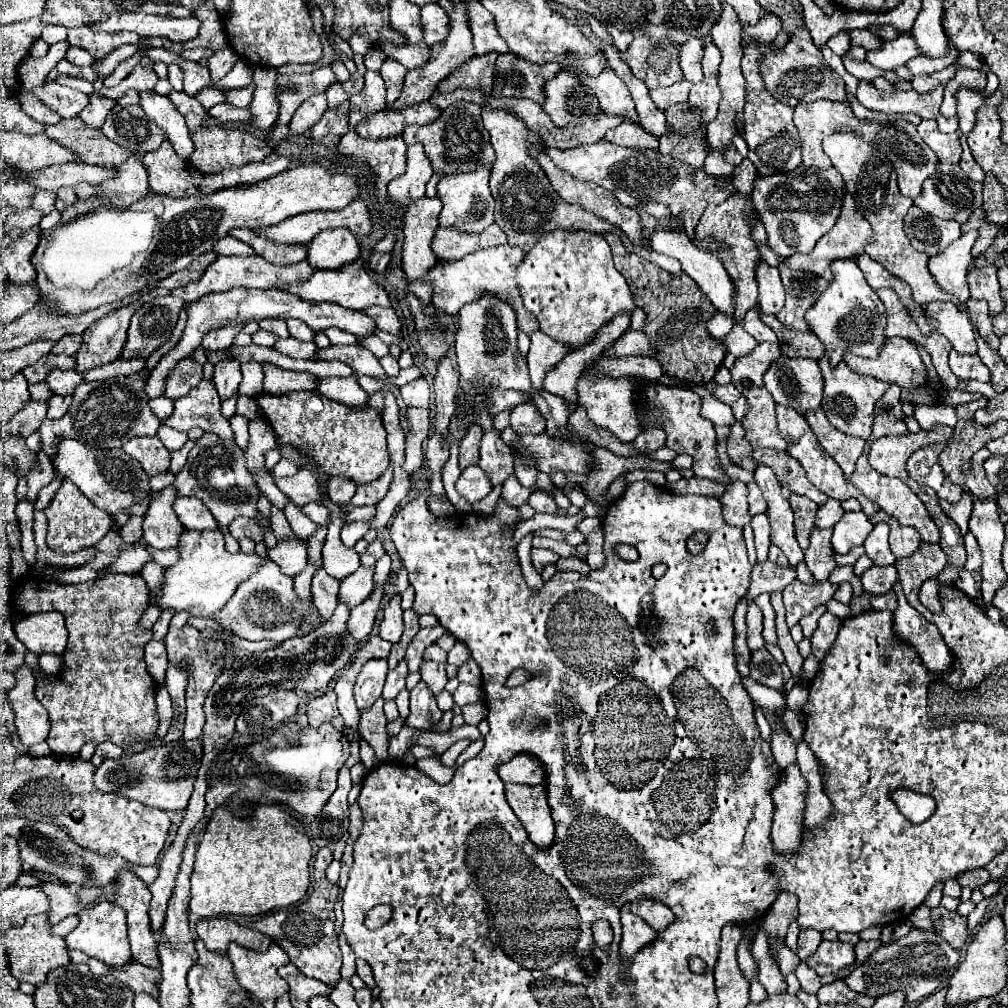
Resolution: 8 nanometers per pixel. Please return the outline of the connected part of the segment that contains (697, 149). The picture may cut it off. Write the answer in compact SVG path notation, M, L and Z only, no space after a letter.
M678 103L664 112L670 136L660 138L660 154L680 158L682 164L698 170L706 158L704 134L700 132L700 114L688 103Z

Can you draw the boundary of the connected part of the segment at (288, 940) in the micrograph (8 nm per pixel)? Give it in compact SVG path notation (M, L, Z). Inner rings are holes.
M320 848L314 860L314 874L312 874L312 886L308 892L308 900L302 900L294 904L292 908L282 908L276 914L268 916L258 916L258 918L244 918L244 916L226 916L232 918L248 928L256 928L262 934L270 936L288 956L294 966L300 968L310 978L316 978L324 982L326 986L336 986L340 982L340 966L342 966L342 956L338 948L338 936L334 932L334 904L338 896L338 886L330 884L326 878L326 868L332 862L332 850L330 848Z

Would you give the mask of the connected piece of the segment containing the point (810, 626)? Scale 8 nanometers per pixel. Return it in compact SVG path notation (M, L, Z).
M818 606L812 614L808 614L808 616L804 616L804 618L800 620L800 626L802 626L802 632L804 632L804 636L806 636L806 638L810 638L810 636L812 636L812 632L816 630L818 618L820 618L824 612L826 612L826 606Z

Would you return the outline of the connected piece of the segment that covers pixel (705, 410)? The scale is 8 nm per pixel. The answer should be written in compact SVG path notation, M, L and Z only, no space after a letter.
M692 386L692 390L702 398L702 408L700 408L702 418L710 420L714 426L732 426L736 422L730 406L718 402L704 386Z

